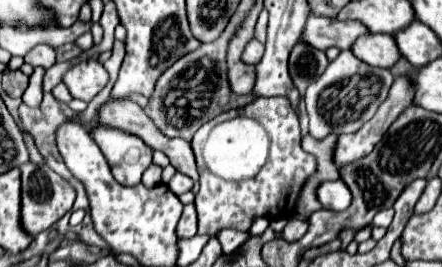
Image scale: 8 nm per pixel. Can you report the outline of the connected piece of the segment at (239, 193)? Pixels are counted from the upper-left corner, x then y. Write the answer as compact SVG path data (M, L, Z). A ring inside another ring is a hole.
M255 98L243 108L237 110L227 110L203 124L197 134L191 140L195 158L197 158L197 170L199 170L199 180L201 188L195 196L195 206L197 206L197 216L199 216L199 234L207 234L209 238L215 238L217 232L225 228L233 228L239 232L249 232L251 224L255 218L291 218L295 214L295 206L299 202L301 190L309 176L317 172L317 158L301 148L301 128L297 114L293 112L291 104L287 98ZM237 114L245 114L249 118L257 118L257 122L265 122L265 130L269 130L271 138L271 152L267 164L261 168L261 172L255 178L241 180L241 182L227 182L223 178L217 178L215 174L209 174L209 168L203 162L201 149L205 148L205 142L209 138L209 130L217 124L223 122L225 118L233 118Z

